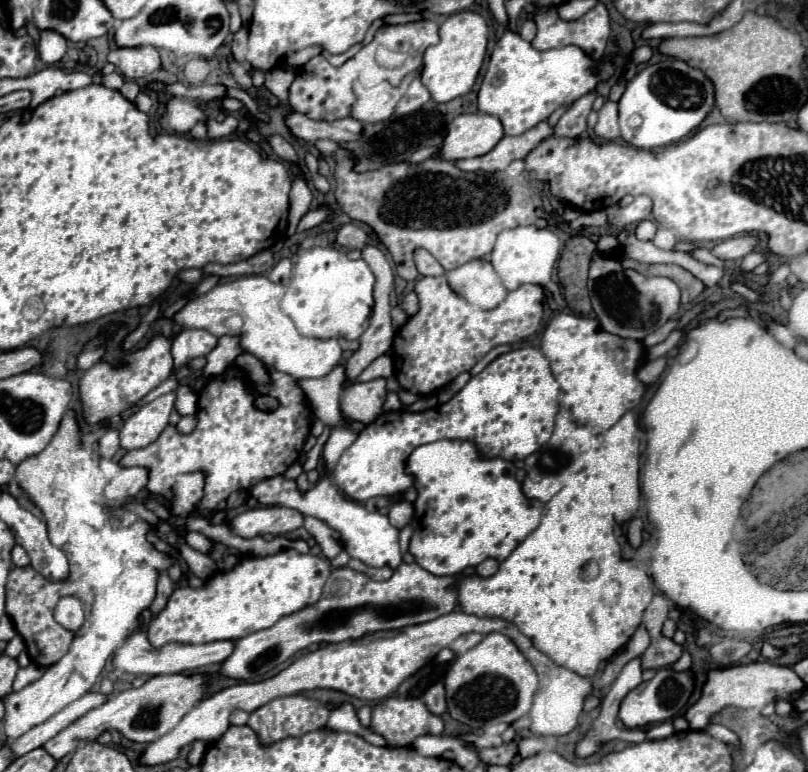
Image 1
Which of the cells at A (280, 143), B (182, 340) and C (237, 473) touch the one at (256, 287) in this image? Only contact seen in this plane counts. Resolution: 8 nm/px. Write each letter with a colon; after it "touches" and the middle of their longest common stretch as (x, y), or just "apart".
A: apart
B: touches (202, 328)
C: touches (282, 371)

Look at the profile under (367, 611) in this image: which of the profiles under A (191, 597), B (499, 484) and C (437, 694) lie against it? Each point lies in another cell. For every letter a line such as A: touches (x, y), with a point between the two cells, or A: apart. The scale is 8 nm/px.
A: touches (293, 611)
B: touches (432, 572)
C: apart

